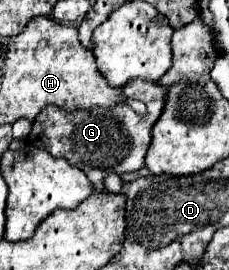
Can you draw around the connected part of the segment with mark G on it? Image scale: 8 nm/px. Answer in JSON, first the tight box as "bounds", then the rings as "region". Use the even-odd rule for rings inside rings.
{"bounds":[28,79,166,193],"region":[[[134,79],[124,87],[126,99],[138,99],[146,105],[146,113],[134,113],[126,103],[118,103],[114,107],[94,107],[94,109],[60,109],[56,105],[48,105],[40,111],[40,115],[32,123],[32,131],[28,141],[34,147],[46,149],[54,157],[64,157],[70,165],[82,169],[88,179],[92,181],[94,189],[100,193],[104,191],[104,177],[110,173],[130,173],[144,167],[144,157],[150,145],[150,133],[154,123],[158,121],[164,101],[166,89],[158,83],[146,83],[142,79]]]}

